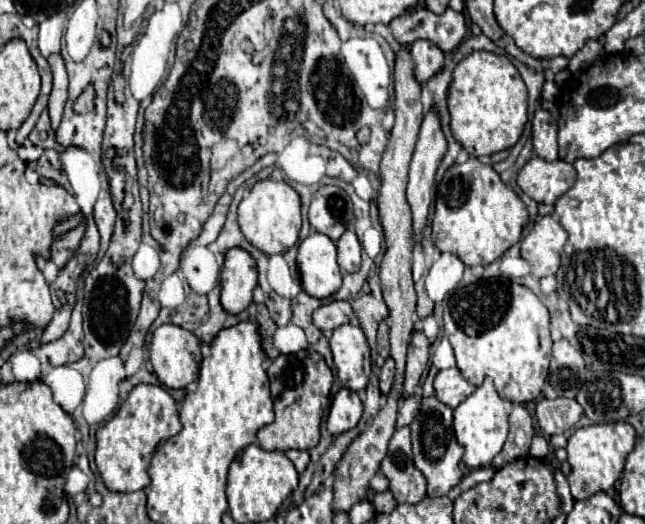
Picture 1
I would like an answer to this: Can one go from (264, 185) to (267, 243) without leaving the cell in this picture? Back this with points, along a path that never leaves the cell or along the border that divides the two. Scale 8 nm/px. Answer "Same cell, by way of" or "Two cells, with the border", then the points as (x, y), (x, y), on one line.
Same cell, by way of (268, 214)

